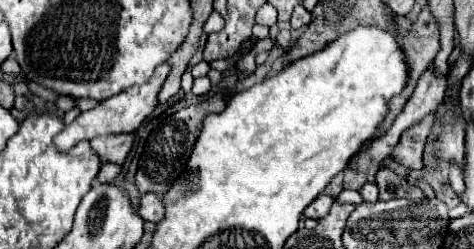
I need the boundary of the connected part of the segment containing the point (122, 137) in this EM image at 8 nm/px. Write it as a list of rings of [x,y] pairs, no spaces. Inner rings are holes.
[[[108,134],[108,136],[92,138],[90,144],[98,152],[100,160],[124,164],[124,160],[132,148],[134,138],[136,138],[134,134]]]

